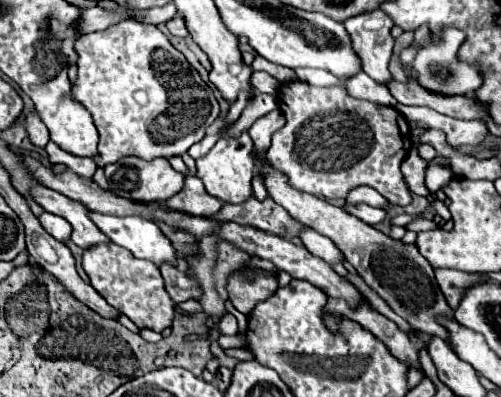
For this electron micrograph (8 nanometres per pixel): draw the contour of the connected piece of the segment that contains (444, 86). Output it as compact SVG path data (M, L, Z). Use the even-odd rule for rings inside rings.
M454 26L450 28L442 28L438 34L430 34L418 48L416 48L416 56L414 60L408 64L414 72L416 72L416 80L422 88L436 92L436 94L444 94L444 96L464 96L468 92L476 92L484 80L480 70L458 58L458 50L460 46L466 42L466 34Z

